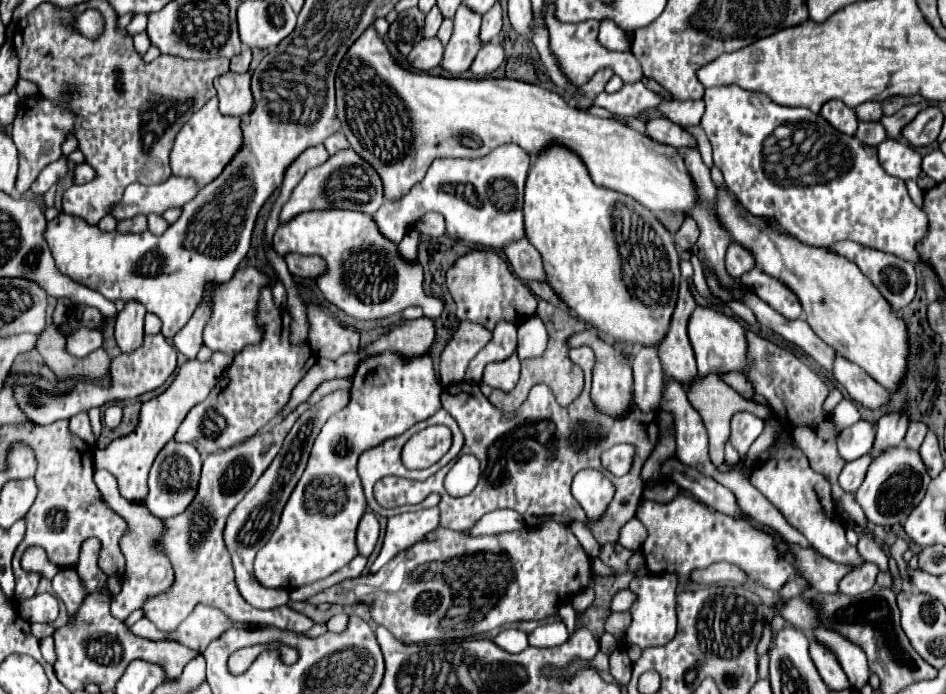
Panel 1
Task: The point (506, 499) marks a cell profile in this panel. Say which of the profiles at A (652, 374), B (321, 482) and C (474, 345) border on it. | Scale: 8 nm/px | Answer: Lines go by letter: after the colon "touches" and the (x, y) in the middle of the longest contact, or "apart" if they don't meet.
A: touches (642, 409)
B: touches (440, 398)
C: touches (453, 382)

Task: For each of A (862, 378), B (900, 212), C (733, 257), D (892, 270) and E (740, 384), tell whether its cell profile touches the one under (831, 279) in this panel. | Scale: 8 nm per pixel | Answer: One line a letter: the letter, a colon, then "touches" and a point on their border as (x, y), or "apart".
A: touches (862, 370)
B: touches (744, 205)
C: touches (745, 249)
D: touches (867, 277)
E: apart

